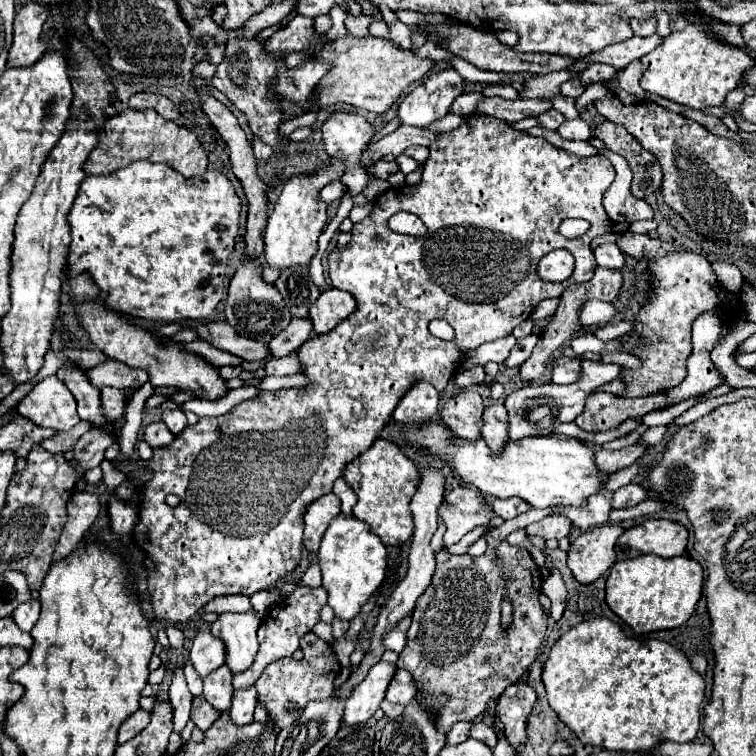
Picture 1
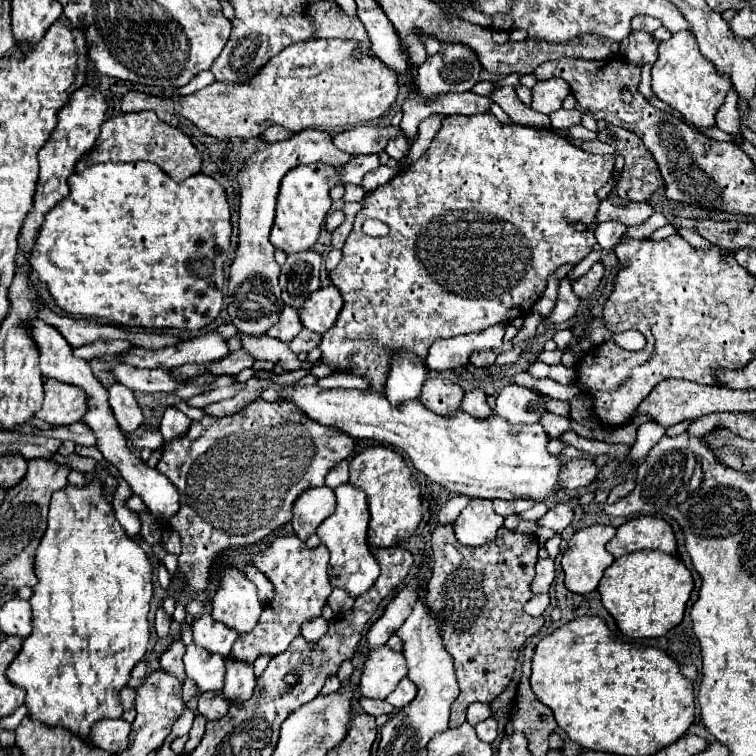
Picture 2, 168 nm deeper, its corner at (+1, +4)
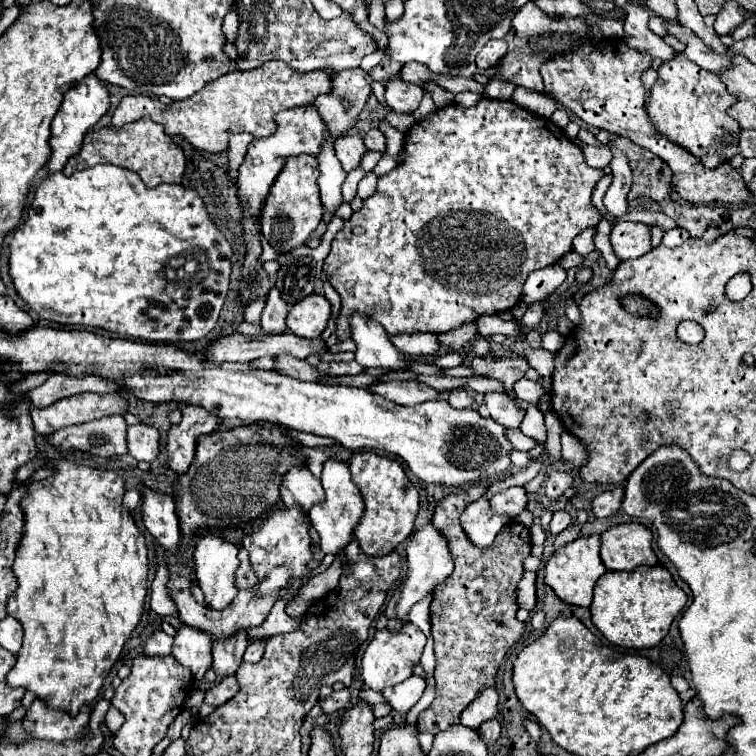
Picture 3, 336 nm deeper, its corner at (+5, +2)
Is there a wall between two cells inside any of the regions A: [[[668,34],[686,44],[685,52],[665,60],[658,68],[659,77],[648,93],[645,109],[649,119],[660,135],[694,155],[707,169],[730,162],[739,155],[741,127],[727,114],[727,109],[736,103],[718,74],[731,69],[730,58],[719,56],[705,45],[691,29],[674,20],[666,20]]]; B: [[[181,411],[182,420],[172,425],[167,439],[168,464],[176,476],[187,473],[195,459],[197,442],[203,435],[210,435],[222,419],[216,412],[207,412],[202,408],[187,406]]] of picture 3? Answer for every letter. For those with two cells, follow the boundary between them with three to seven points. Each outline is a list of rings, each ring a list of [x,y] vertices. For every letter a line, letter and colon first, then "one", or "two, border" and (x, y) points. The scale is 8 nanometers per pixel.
A: two, border (683, 52), (688, 59), (692, 60), (700, 68), (717, 74)
B: one

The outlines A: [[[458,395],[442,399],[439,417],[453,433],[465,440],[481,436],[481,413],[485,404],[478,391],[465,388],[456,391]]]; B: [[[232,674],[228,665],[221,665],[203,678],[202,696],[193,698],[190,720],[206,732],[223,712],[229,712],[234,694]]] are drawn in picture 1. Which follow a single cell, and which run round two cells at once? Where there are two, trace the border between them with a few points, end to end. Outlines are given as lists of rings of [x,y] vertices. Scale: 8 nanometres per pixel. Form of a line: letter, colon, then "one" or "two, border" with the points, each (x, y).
A: one
B: two, border (203, 695), (211, 705), (220, 713)

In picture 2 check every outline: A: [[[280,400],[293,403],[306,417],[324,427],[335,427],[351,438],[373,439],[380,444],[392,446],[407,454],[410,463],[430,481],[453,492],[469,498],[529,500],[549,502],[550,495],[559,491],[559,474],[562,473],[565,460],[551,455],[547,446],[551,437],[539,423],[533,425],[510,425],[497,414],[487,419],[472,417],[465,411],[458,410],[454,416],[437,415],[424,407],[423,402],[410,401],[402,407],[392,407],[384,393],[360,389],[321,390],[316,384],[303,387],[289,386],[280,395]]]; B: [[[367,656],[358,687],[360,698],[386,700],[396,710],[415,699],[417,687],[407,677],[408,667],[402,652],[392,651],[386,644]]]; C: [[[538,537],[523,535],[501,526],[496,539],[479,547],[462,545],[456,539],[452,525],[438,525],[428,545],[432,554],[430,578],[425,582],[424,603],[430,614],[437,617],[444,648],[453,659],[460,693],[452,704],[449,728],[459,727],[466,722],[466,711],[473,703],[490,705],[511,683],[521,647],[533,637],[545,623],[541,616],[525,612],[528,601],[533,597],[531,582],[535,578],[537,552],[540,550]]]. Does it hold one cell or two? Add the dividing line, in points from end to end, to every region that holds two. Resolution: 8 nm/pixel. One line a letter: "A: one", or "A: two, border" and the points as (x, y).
A: one
B: two, border (406, 676), (396, 685), (386, 699)
C: one

